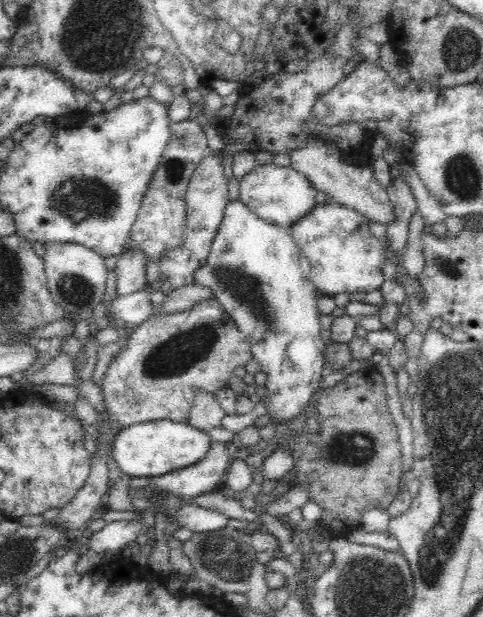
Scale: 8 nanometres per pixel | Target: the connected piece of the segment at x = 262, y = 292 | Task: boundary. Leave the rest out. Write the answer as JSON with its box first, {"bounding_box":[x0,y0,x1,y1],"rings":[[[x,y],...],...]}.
{"bounding_box":[192,200,326,424],"rings":[[[230,200],[226,204],[222,222],[217,228],[204,264],[192,272],[192,283],[212,293],[212,297],[236,323],[251,348],[253,358],[267,374],[267,412],[275,416],[272,422],[277,424],[280,420],[302,414],[323,376],[326,344],[320,338],[318,318],[321,314],[316,310],[317,288],[310,281],[311,265],[289,234],[289,228],[262,220],[242,200]]]}

